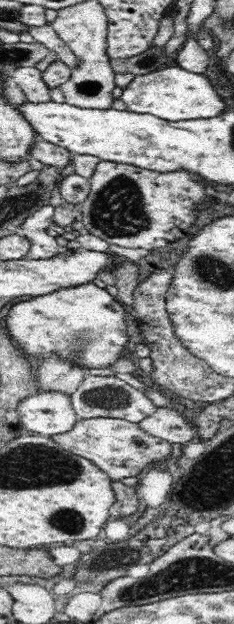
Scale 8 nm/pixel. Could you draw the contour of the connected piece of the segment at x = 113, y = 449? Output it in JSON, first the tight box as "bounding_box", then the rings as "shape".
{"bounding_box":[50,417,173,482],"shape":[[[111,417],[79,419],[71,431],[51,435],[50,438],[67,451],[91,460],[91,463],[110,475],[112,482],[125,477],[137,477],[147,467],[163,463],[171,455],[173,447],[172,443],[147,433],[137,423]]]}

